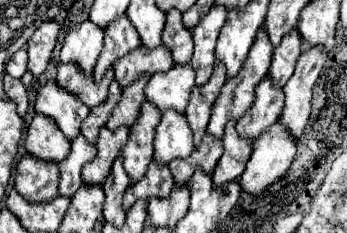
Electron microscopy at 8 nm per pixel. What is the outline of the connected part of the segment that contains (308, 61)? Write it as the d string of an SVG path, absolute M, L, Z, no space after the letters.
M306 49L298 63L296 71L290 81L284 85L284 109L280 115L280 125L292 133L292 139L298 141L304 133L304 127L310 117L310 101L312 101L312 87L326 63L328 55L320 53L320 49Z

